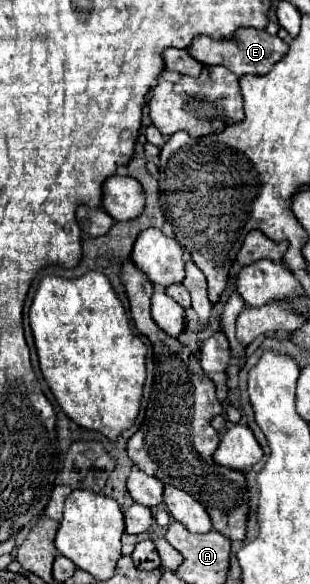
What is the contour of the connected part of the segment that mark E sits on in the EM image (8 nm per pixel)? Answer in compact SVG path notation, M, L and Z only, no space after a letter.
M240 29L238 35L234 37L234 41L214 41L210 37L196 37L194 43L188 47L190 55L194 59L198 59L204 65L222 65L226 69L230 69L232 73L236 73L238 77L244 75L266 75L284 55L286 55L288 45L278 39L268 35L266 31L254 31L254 29Z

